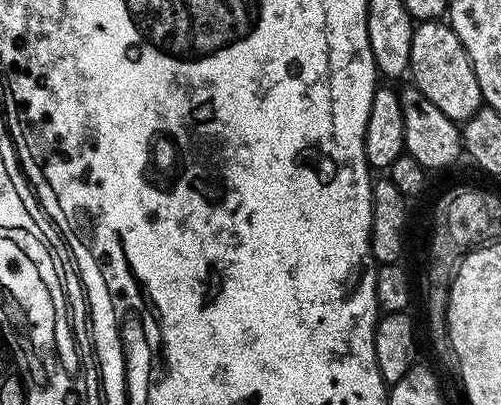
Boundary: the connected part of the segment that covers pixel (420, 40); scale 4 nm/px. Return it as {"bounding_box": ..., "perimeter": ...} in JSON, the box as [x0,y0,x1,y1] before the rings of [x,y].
{"bounding_box":[409,20,484,123],"perimeter":[[[446,20],[420,21],[416,24],[413,31],[413,47],[409,50],[409,63],[411,64],[409,77],[415,80],[412,81],[414,88],[419,89],[421,95],[425,95],[425,99],[429,99],[429,103],[433,103],[441,111],[445,111],[445,115],[450,121],[466,123],[477,110],[484,108],[483,92],[477,83],[473,63],[461,43],[461,39],[457,39],[457,35],[451,30],[451,26]]]}

